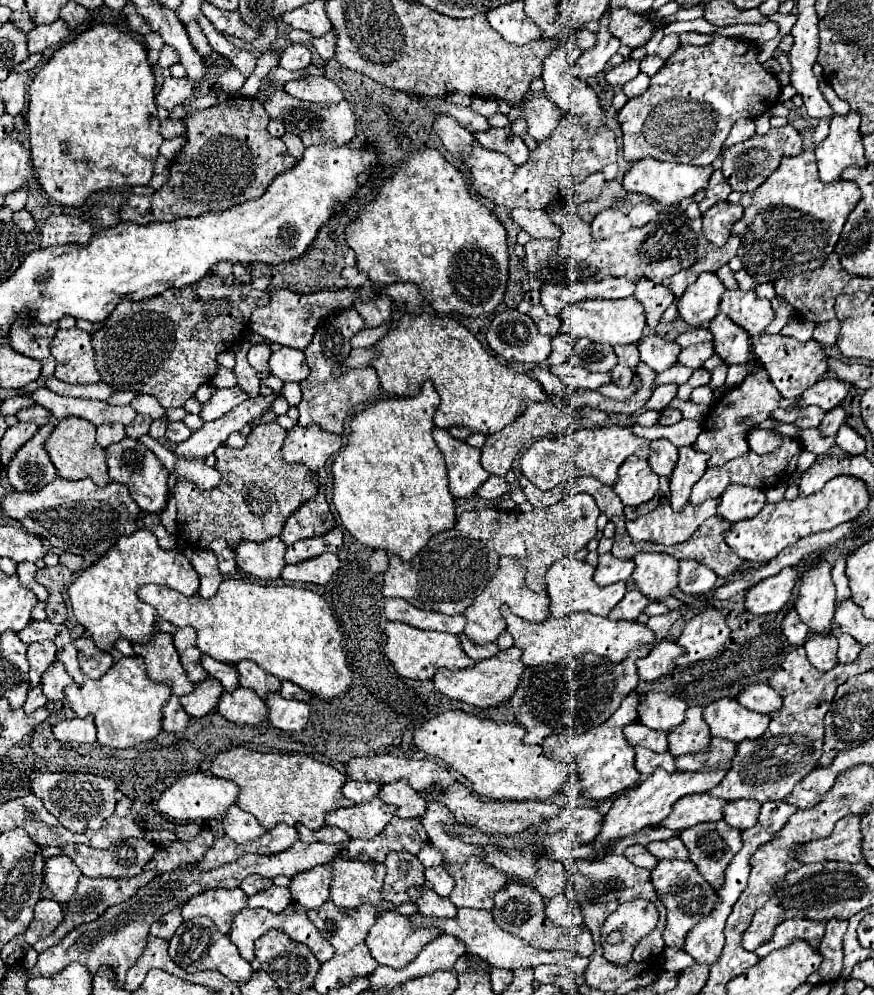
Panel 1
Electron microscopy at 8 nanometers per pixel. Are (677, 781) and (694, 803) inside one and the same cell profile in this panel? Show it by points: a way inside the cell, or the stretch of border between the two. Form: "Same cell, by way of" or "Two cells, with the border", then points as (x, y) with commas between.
Two cells, with the border (661, 825), (672, 813), (676, 800), (679, 800), (682, 796), (710, 793)

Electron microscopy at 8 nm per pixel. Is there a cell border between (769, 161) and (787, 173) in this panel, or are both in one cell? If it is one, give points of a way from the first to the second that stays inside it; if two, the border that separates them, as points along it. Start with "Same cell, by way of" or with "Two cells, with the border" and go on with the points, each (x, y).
Two cells, with the border (742, 194), (757, 190), (774, 172), (776, 172), (776, 170), (780, 167), (781, 161), (784, 158), (800, 155), (806, 148)

